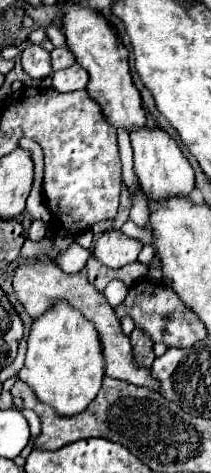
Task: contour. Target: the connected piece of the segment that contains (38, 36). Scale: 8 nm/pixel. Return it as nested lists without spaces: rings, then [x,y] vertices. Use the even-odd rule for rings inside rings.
[[[39,28],[39,30],[35,30],[35,32],[31,32],[31,36],[29,36],[29,40],[31,42],[35,42],[35,44],[39,44],[39,46],[43,46],[45,50],[53,50],[53,44],[51,44],[51,40],[47,38],[47,34],[45,34],[45,30],[43,28]]]

